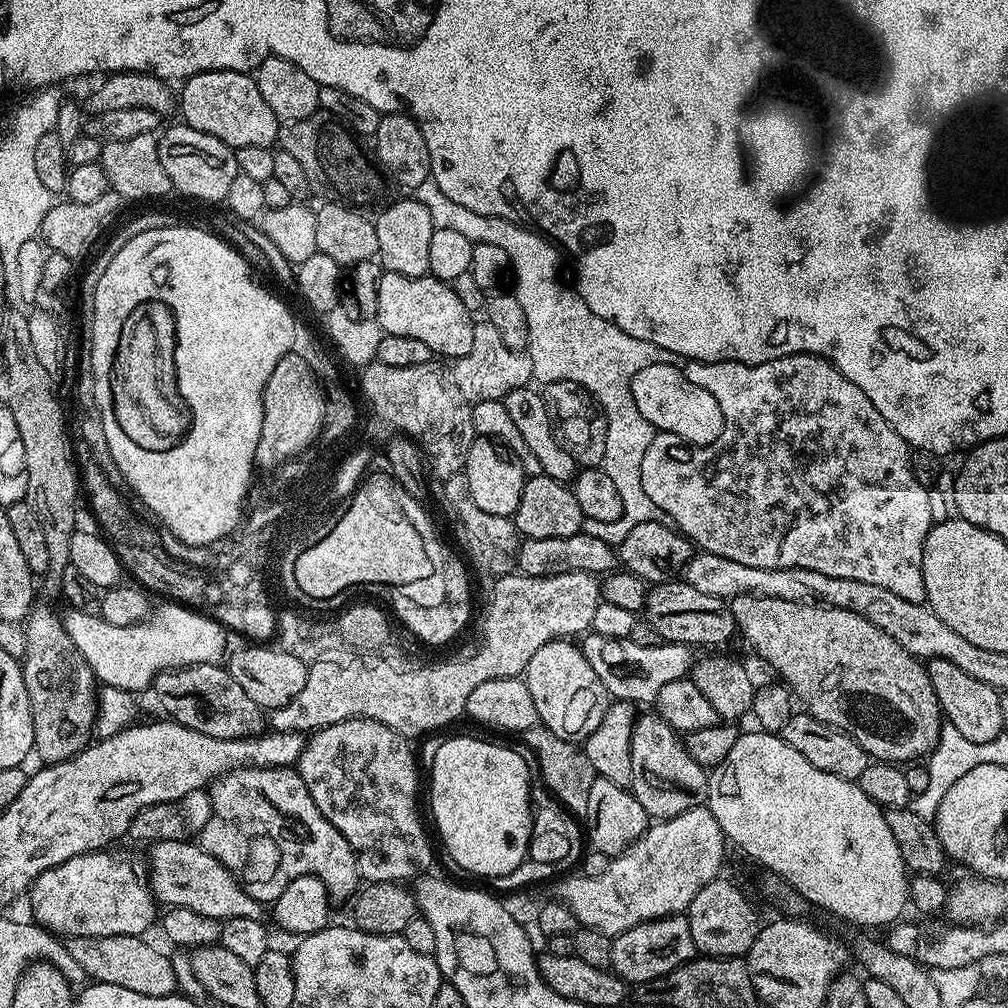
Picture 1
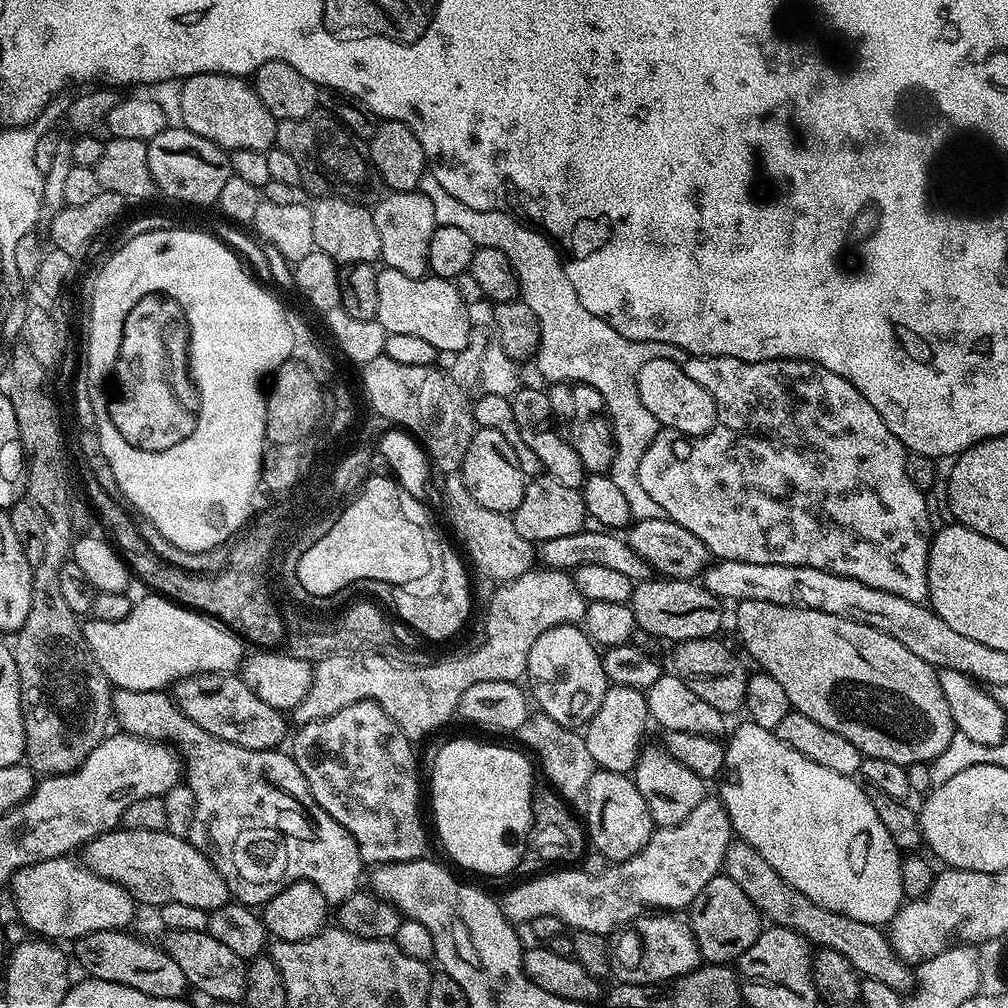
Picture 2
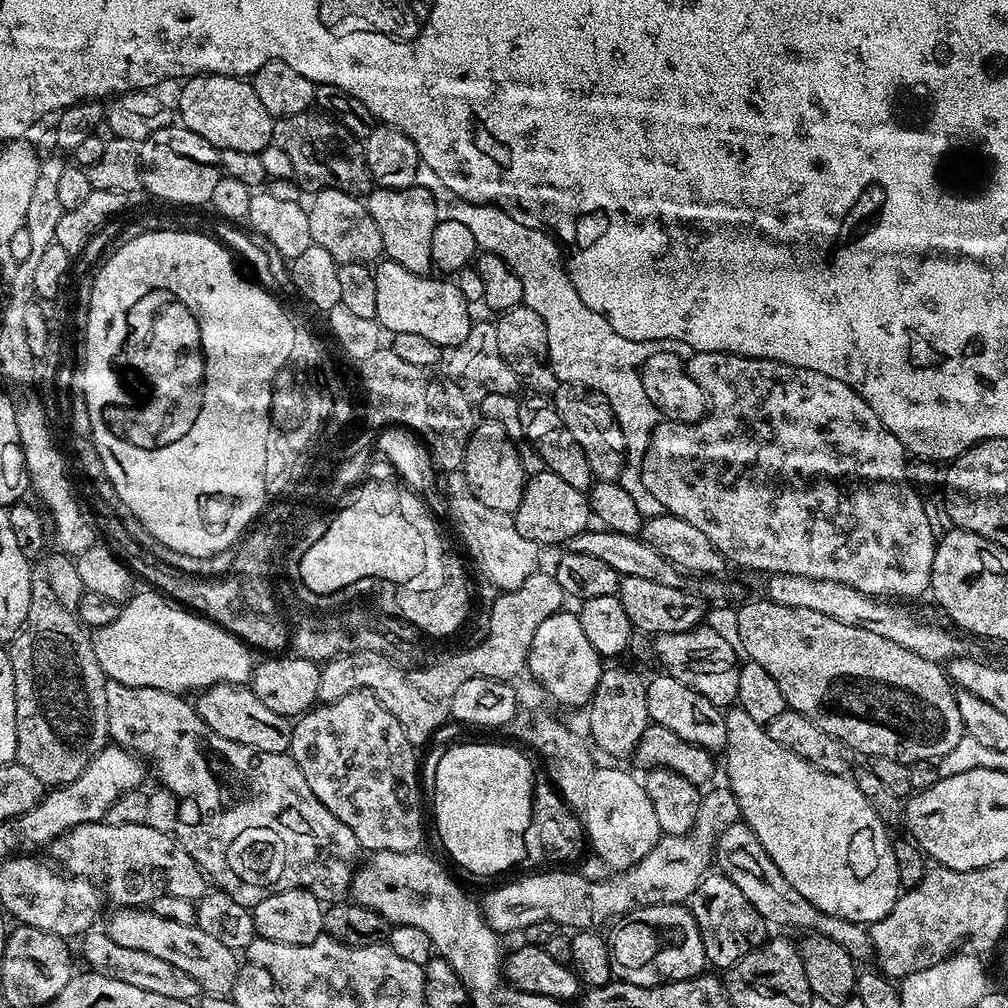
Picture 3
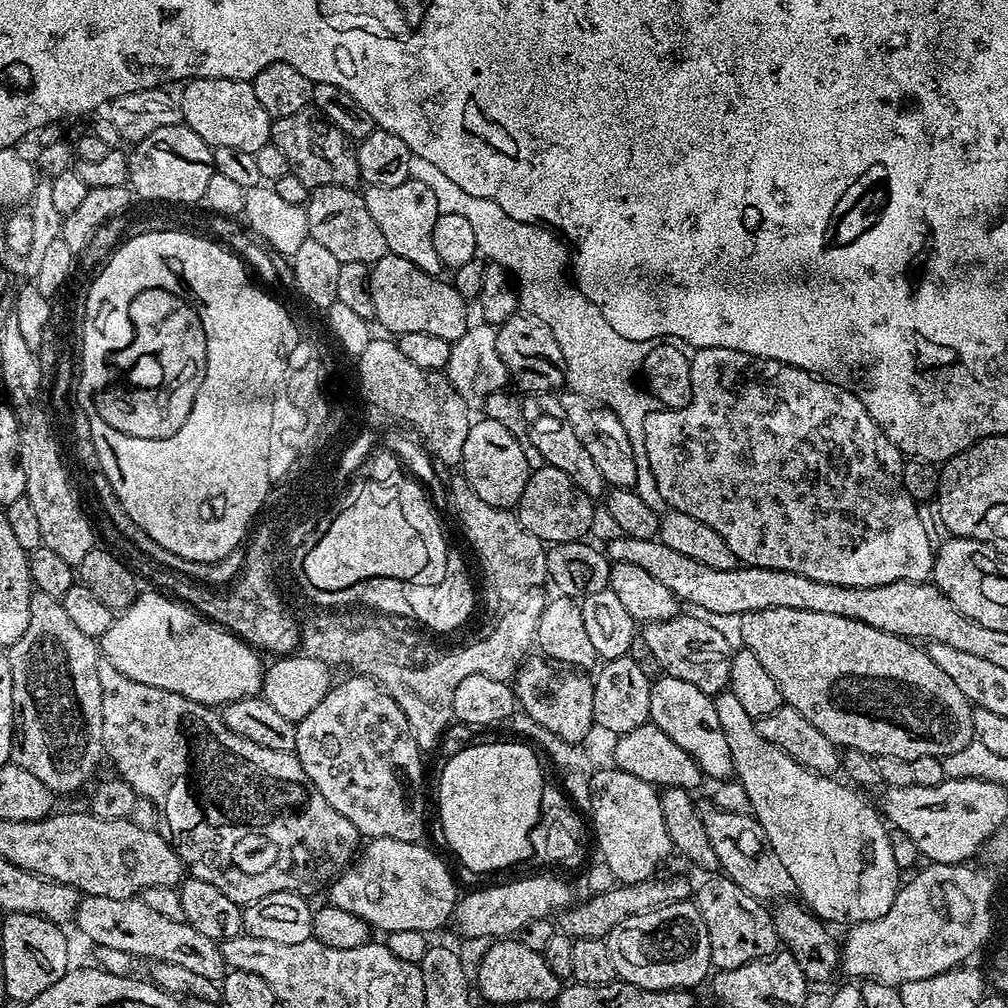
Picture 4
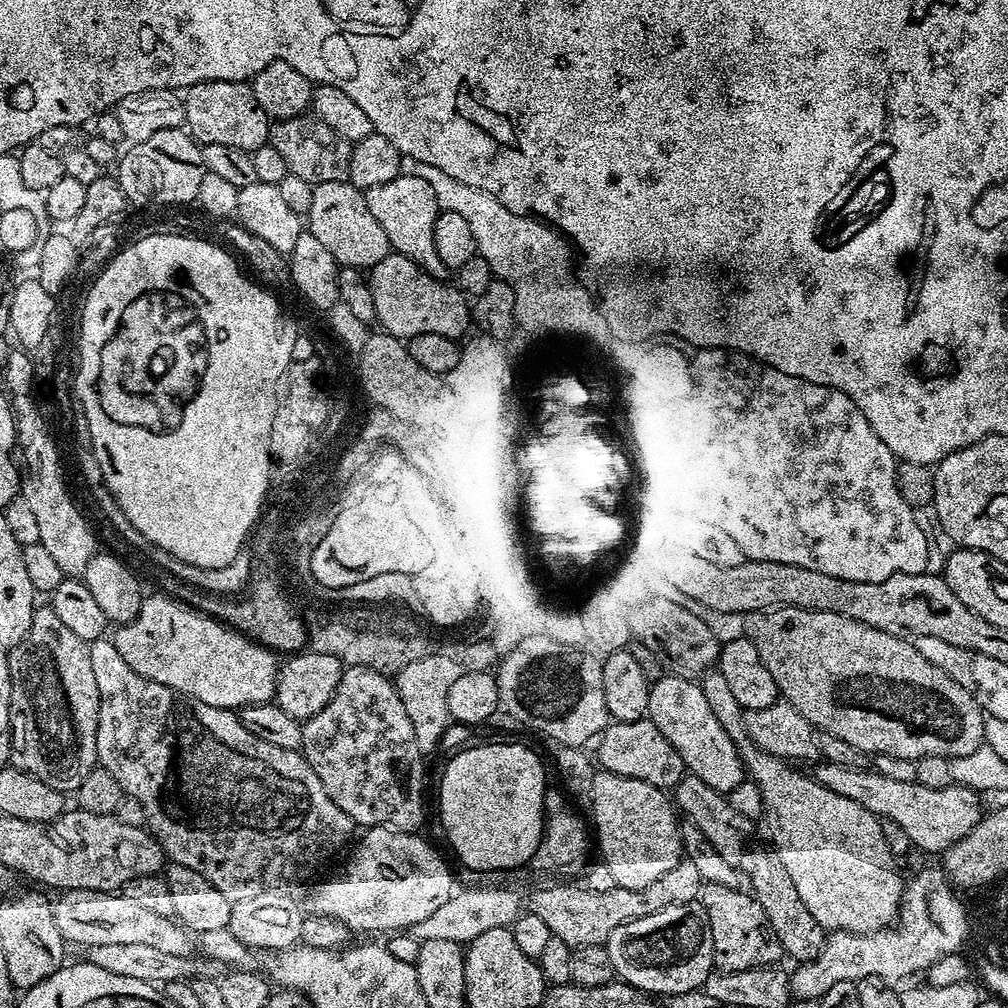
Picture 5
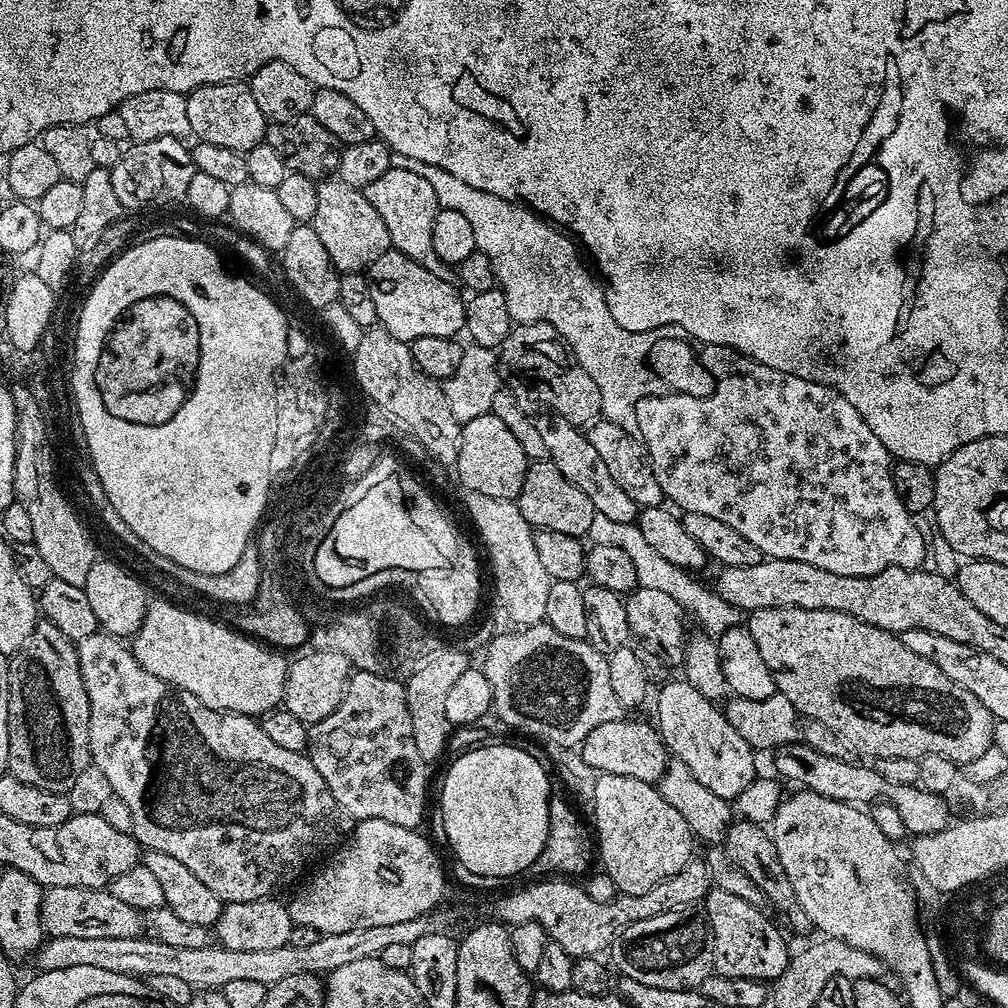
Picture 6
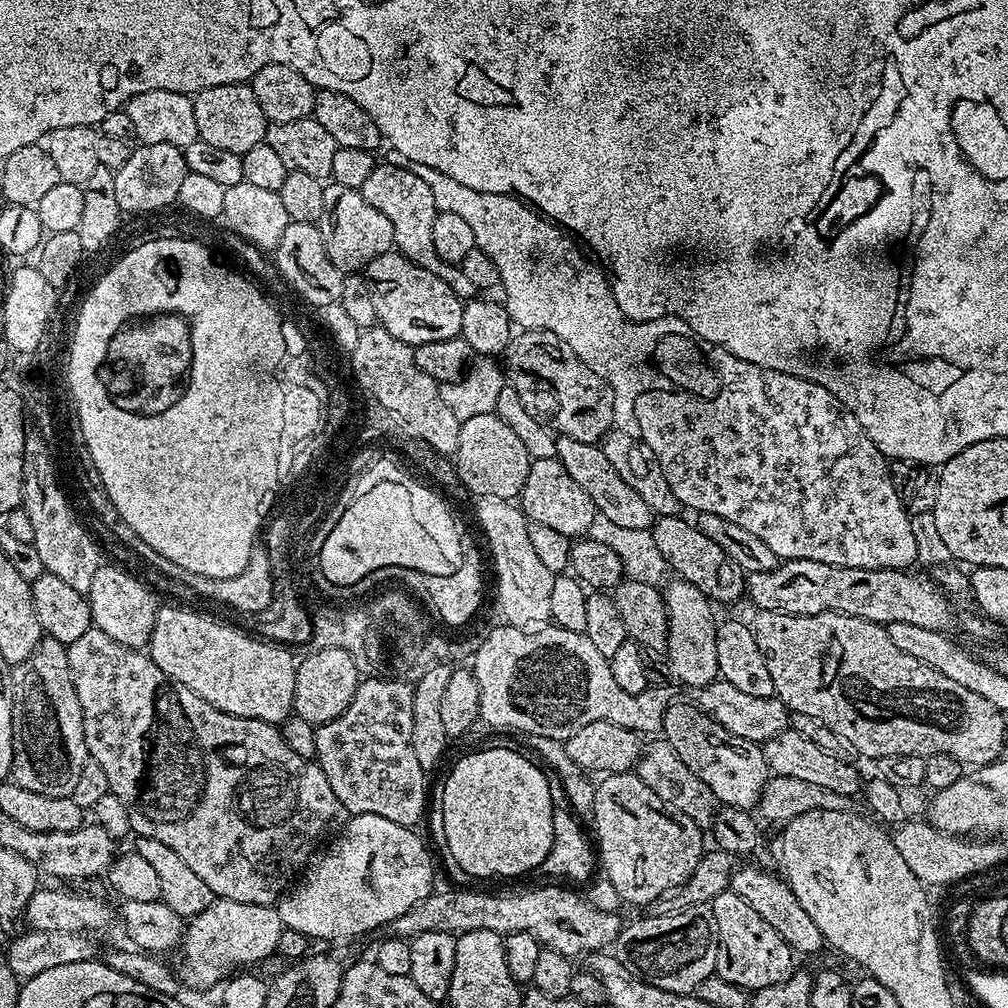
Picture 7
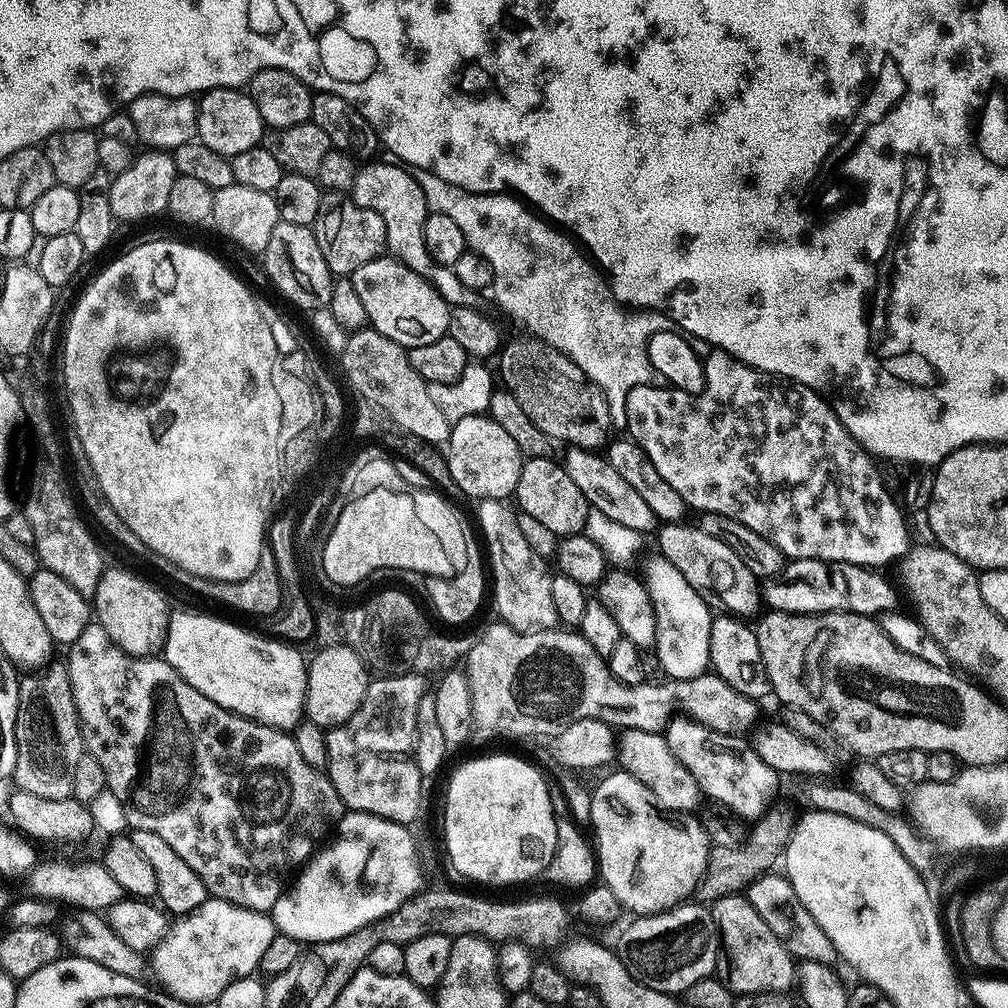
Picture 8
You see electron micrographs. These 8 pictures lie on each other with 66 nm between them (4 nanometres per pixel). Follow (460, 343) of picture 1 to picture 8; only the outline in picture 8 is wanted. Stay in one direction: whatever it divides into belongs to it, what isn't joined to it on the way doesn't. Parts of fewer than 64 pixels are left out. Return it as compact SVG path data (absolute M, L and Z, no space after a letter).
M388 254L379 256L374 258L374 262L366 262L366 266L358 266L358 270L352 272L350 279L358 290L358 296L362 298L362 304L366 306L370 327L378 334L398 342L406 350L414 346L426 346L426 342L438 342L438 338L448 335L450 305L441 298L432 283L410 270L410 266L406 266L401 260Z

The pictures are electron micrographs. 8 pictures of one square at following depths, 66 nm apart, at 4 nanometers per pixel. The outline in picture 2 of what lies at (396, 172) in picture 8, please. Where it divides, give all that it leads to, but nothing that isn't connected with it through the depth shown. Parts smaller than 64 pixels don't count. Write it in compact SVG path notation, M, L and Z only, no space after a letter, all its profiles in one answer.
M417 190L415 192L394 192L389 191L388 196L384 196L377 202L376 208L371 209L374 218L374 226L378 226L378 242L380 243L380 260L383 267L398 270L398 274L406 274L407 276L427 276L428 255L430 254L430 238L434 234L434 230L438 227L434 218L434 206L430 202L430 198L426 198L423 192Z

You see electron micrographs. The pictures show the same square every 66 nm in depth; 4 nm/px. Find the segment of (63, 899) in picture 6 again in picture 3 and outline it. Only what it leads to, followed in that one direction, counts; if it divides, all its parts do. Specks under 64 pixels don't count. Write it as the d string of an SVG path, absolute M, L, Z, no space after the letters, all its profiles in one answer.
M120 906L108 920L106 931L118 946L127 946L130 950L146 950L146 954L155 954L157 958L178 966L185 974L190 974L198 982L201 993L210 996L228 996L234 986L241 961L236 960L237 953L230 946L222 946L211 934L206 934L197 924L183 925L160 917L144 906Z

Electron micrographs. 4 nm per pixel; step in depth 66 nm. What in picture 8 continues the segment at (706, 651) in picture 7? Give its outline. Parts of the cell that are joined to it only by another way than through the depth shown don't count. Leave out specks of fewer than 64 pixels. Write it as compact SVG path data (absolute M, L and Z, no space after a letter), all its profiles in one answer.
M654 554L645 562L642 579L648 587L656 615L654 653L660 659L663 675L670 680L689 680L705 675L710 668L710 626L714 619L714 612L708 609L709 601L682 578L678 566L661 554Z

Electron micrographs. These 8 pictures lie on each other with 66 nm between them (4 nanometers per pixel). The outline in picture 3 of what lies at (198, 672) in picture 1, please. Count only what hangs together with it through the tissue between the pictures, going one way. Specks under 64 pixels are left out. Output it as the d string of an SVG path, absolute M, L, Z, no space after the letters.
M215 684L203 689L196 699L196 712L216 734L221 734L222 738L241 742L264 753L286 754L291 749L291 721L274 710L267 709L250 688L234 684Z

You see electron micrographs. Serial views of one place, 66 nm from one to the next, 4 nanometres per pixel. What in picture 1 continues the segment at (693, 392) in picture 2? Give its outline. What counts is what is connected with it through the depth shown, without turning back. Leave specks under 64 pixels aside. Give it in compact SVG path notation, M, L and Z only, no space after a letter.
M670 360L654 363L634 374L631 394L634 395L635 406L657 431L673 433L693 447L710 445L725 428L721 404L708 390L690 382L683 371L672 363Z

